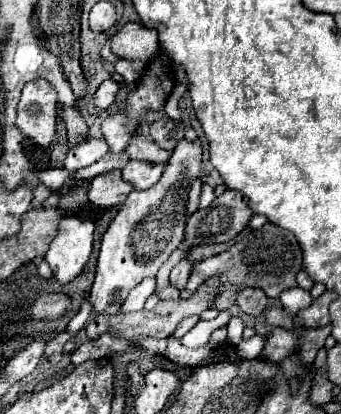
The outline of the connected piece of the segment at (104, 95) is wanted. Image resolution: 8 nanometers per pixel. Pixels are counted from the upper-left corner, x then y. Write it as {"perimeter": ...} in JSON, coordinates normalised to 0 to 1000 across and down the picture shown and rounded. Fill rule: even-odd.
{"perimeter":[[[328,186],[311,191],[293,205],[293,215],[282,220],[282,229],[276,229],[276,254],[293,258],[293,263],[317,263],[334,249],[334,239],[340,239],[346,215],[352,215],[352,200],[340,191],[328,191]]]}

